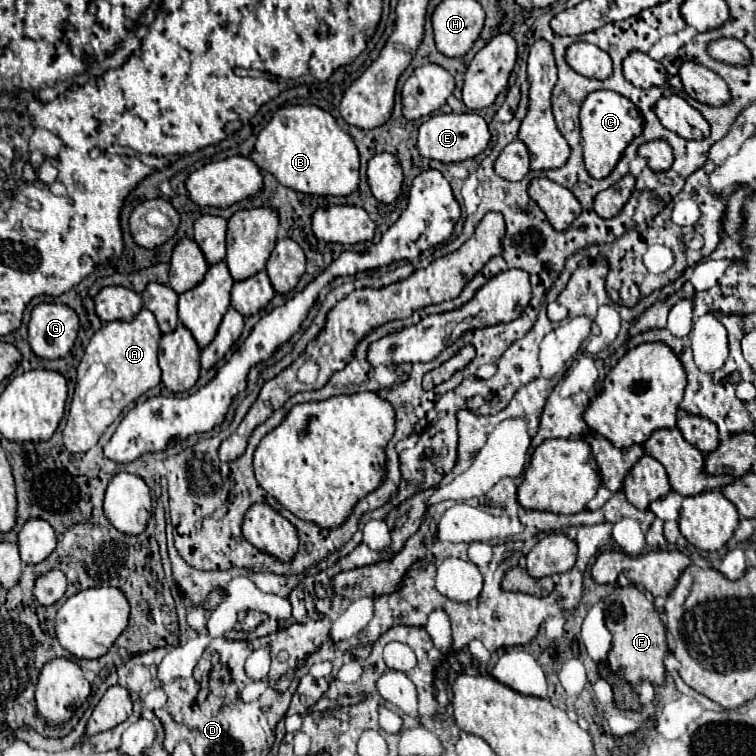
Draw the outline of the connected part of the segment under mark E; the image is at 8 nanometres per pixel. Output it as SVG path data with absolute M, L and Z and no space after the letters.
M440 113L432 115L418 129L418 151L422 157L438 159L444 163L472 159L486 149L490 141L490 131L486 121L476 113Z

